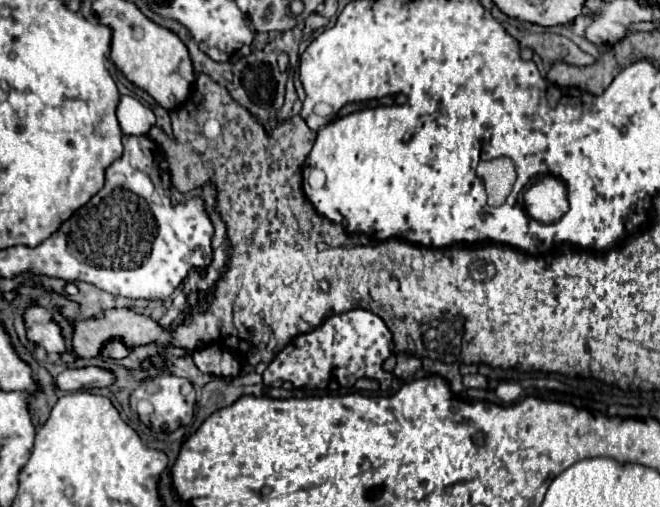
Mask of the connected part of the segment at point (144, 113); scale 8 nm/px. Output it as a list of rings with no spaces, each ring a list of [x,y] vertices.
[[[123,96],[117,106],[117,120],[125,134],[147,134],[149,128],[155,124],[155,114],[139,100]]]

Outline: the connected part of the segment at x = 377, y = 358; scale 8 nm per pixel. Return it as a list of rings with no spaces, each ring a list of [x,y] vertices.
[[[355,308],[337,316],[331,316],[323,326],[291,340],[263,372],[267,386],[279,388],[283,382],[291,382],[299,390],[325,390],[333,384],[341,388],[353,388],[359,378],[373,378],[387,390],[393,376],[383,370],[383,362],[393,352],[391,332],[385,322],[363,308]]]

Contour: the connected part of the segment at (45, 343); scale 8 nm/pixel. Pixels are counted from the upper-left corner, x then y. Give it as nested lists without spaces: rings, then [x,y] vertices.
[[[29,308],[25,310],[25,326],[27,338],[41,346],[45,352],[65,352],[65,342],[61,336],[61,328],[51,320],[51,312],[45,308]]]

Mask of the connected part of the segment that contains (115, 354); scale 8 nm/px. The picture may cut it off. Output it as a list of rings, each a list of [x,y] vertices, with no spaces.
[[[109,340],[103,346],[101,351],[103,358],[111,358],[114,360],[120,360],[129,355],[128,348],[118,340]]]

